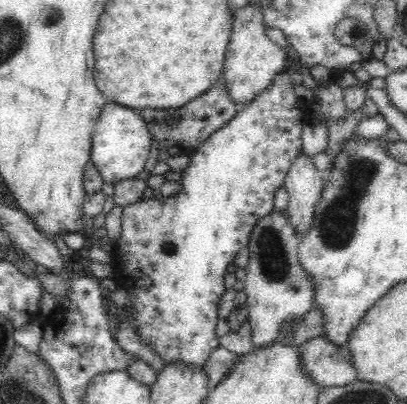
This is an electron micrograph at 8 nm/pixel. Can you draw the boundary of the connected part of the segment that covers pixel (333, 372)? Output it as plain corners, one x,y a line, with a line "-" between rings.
323,334
307,339
299,345
298,350
304,370
321,388
347,385
358,380
358,373
352,364
352,357
349,355
347,361
335,363
331,359
331,345
325,342

